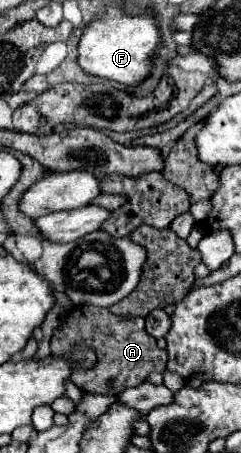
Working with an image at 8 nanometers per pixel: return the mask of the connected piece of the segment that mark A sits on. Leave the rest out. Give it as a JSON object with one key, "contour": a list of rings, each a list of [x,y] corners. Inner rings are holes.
{"contour":[[[81,305],[73,307],[69,317],[55,329],[51,337],[51,353],[63,355],[71,349],[71,345],[83,343],[97,351],[97,365],[89,371],[83,371],[81,367],[75,367],[73,383],[87,391],[87,393],[107,393],[107,391],[123,391],[127,387],[135,387],[143,383],[149,373],[157,371],[163,373],[167,365],[167,355],[163,349],[157,349],[157,341],[145,333],[145,321],[143,319],[125,319],[115,317],[111,311],[103,307],[93,305]],[[115,379],[117,389],[111,389],[109,381]]]}

